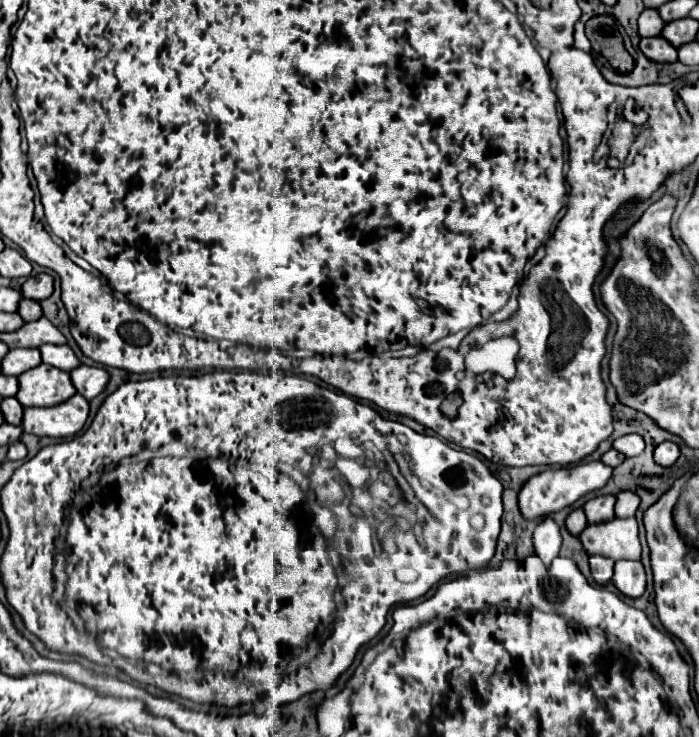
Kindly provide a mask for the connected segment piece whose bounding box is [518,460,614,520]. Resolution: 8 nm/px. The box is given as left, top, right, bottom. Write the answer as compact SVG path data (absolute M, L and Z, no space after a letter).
M594 460L588 464L576 464L572 468L550 468L544 470L536 476L532 476L520 490L520 512L526 520L536 520L536 518L544 518L548 514L554 514L570 504L574 504L578 498L582 498L588 492L600 490L612 476L612 466L606 466L602 460Z

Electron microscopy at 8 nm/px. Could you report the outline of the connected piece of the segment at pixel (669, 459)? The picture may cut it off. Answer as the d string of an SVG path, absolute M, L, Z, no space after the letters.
M662 442L654 450L654 458L662 466L672 466L678 460L678 456L680 456L680 446L674 442Z

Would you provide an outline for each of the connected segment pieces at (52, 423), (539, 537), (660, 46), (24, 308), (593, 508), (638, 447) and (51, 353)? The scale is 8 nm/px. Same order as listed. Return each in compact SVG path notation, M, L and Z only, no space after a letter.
M80 394L50 408L24 408L24 430L36 436L70 438L78 434L88 418L88 400Z
M544 518L534 530L536 554L542 558L546 566L550 566L550 562L558 556L560 546L562 546L562 536L558 524L552 518Z
M652 36L652 38L642 38L640 40L640 50L654 62L676 62L678 52L672 44L666 42L662 36Z
M22 298L18 312L20 312L20 316L24 318L24 322L32 322L32 320L36 320L36 318L42 316L42 306L40 306L40 302L36 302L36 300Z
M602 494L602 496L596 496L592 500L588 500L584 504L584 512L586 512L586 518L588 522L608 522L608 518L614 518L614 504L616 504L616 498L612 494Z
M626 434L614 440L614 448L624 452L626 456L638 456L644 452L646 444L644 444L644 438L640 438L640 434Z
M44 344L40 346L40 354L42 354L42 362L50 364L50 366L56 366L64 372L70 372L74 370L76 366L80 366L80 360L76 358L76 354L72 352L72 348L68 344Z

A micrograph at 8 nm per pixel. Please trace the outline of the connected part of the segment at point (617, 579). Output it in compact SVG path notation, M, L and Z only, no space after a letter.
M618 560L614 566L614 578L612 582L616 584L616 588L630 596L630 598L638 598L644 594L646 588L646 572L642 562L634 562L634 560Z

